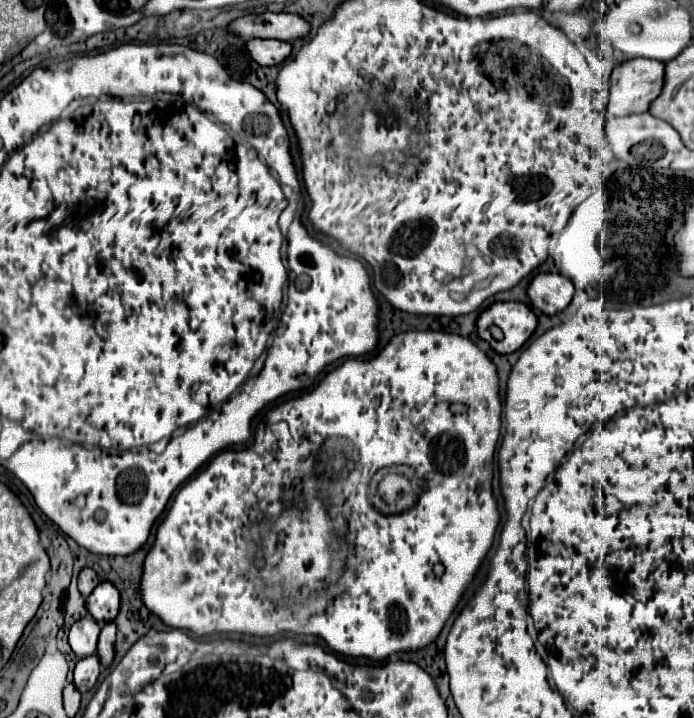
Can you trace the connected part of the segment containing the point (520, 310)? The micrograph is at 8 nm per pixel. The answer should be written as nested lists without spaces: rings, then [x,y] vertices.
[[[494,302],[476,320],[476,332],[498,354],[516,352],[536,330],[536,314],[522,302]]]

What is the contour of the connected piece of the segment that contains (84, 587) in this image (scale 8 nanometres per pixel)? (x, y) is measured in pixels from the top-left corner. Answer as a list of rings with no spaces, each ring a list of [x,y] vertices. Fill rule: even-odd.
[[[82,568],[80,576],[78,576],[78,590],[86,598],[92,594],[92,590],[98,586],[98,582],[100,582],[100,578],[96,572],[92,572],[92,568]]]

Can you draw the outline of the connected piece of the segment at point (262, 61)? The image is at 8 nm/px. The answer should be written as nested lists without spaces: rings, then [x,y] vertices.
[[[248,40],[246,44],[250,56],[260,66],[280,66],[286,62],[286,58],[292,54],[292,44],[280,42],[280,40]]]

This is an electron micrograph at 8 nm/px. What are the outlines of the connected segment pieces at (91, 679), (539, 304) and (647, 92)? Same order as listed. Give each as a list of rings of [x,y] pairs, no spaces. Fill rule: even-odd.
[[[96,654],[80,658],[74,668],[74,684],[82,694],[90,692],[96,686],[96,680],[100,676],[100,660]]]
[[[558,272],[536,274],[528,284],[530,304],[548,316],[562,312],[570,304],[572,296],[574,296],[572,280]]]
[[[632,58],[618,64],[610,74],[610,104],[608,112],[614,116],[628,116],[646,112],[650,102],[662,92],[664,84],[664,64],[650,58]]]

